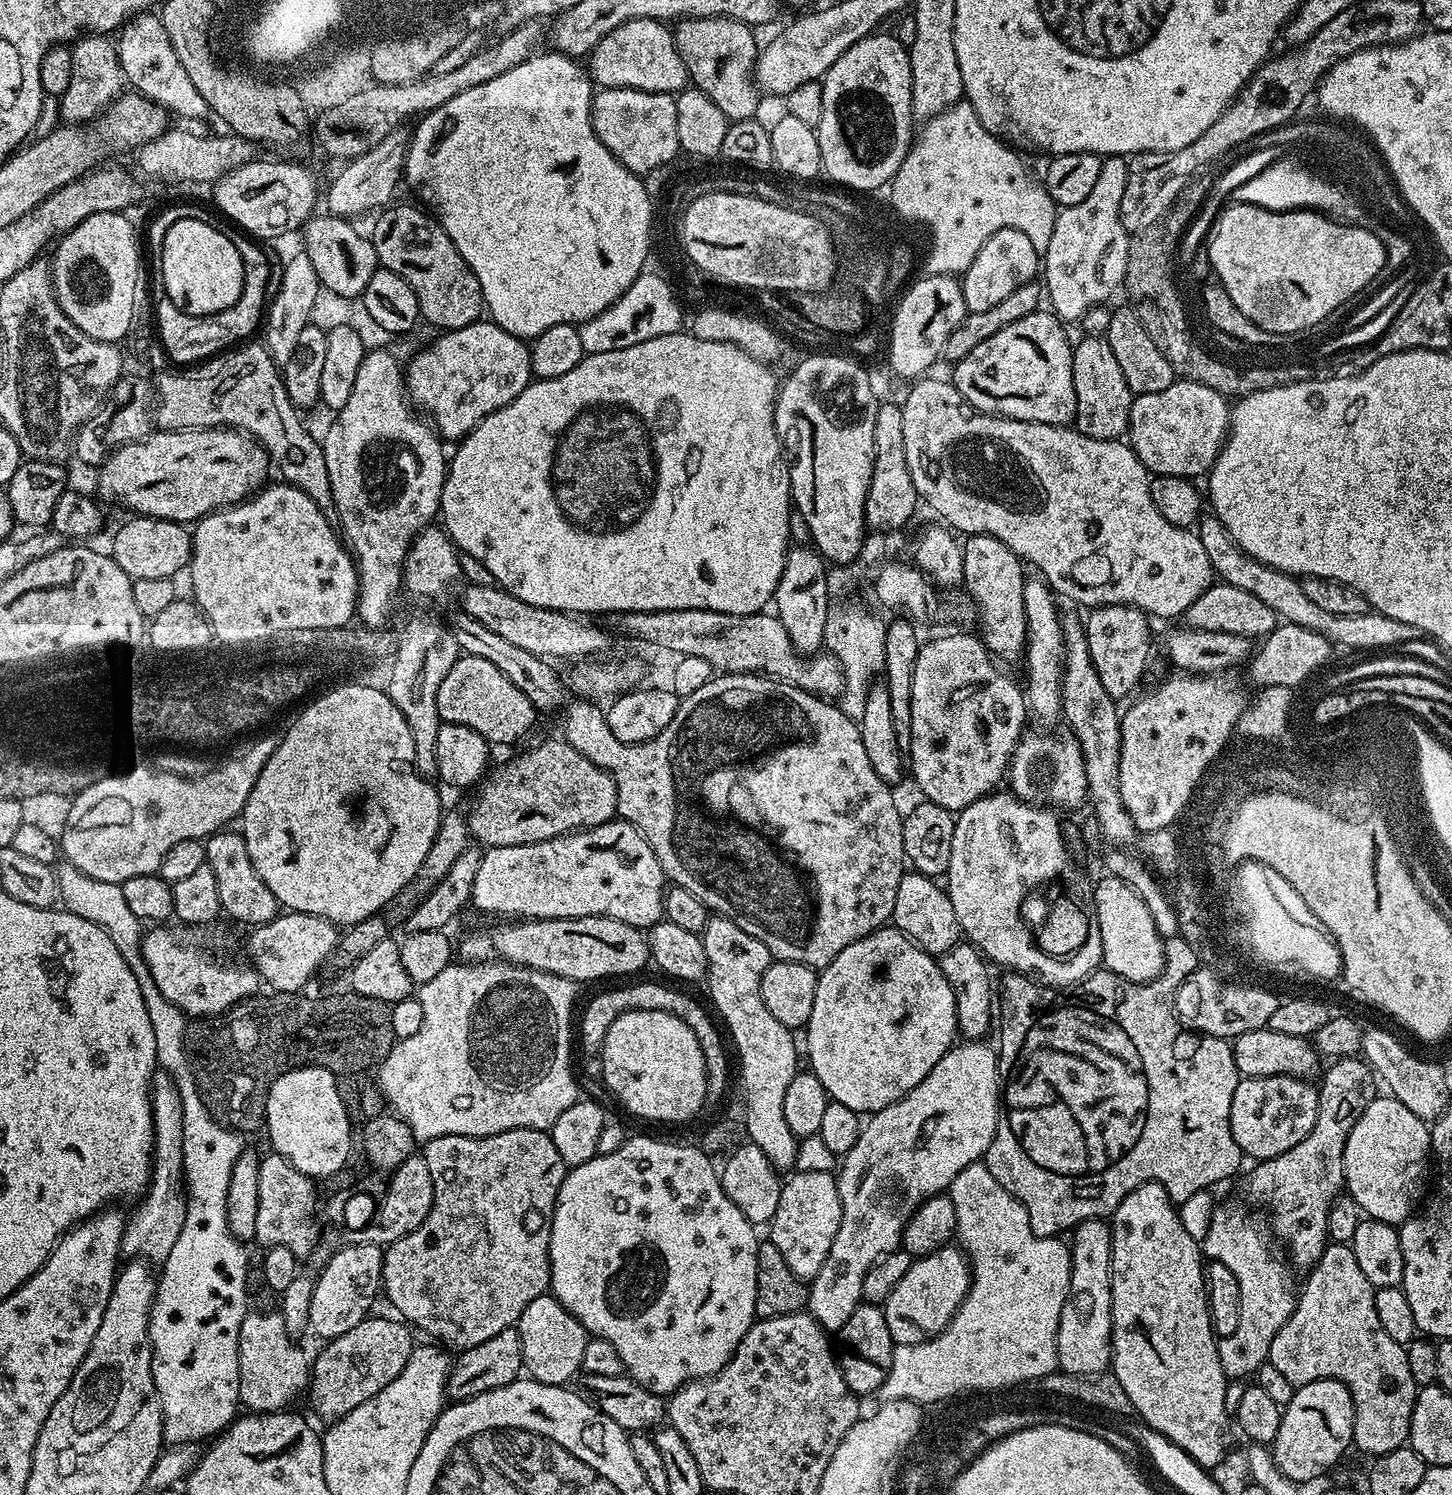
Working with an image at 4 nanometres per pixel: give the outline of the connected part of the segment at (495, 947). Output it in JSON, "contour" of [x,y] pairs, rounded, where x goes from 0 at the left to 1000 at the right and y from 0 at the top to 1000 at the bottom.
{"contour":[[[402,613],[397,615],[365,615],[360,617],[347,617],[345,621],[342,621],[337,625],[336,629],[331,631],[328,626],[322,626],[320,629],[316,629],[315,639],[320,643],[328,643],[331,641],[331,634],[336,637],[339,634],[340,640],[351,645],[359,645],[361,647],[373,649],[379,652],[384,652],[387,654],[395,657],[399,656],[416,656],[418,653],[433,653],[438,650],[448,642],[446,635],[446,627],[443,623],[431,617],[426,617],[419,613]]]}

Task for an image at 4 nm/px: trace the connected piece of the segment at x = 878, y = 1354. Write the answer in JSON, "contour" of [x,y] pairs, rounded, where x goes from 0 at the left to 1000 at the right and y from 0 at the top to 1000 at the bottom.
{"contour":[[[593,872],[585,879],[583,887],[580,887],[574,892],[574,904],[576,910],[580,916],[580,922],[583,922],[583,927],[589,931],[590,934],[596,935],[605,932],[607,924],[613,916],[615,903],[613,887],[610,887],[609,876],[605,872]]]}

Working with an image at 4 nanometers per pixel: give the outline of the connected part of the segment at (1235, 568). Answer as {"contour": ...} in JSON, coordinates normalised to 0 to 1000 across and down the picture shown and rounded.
{"contour":[[[836,344],[827,344],[825,348],[825,358],[828,366],[831,367],[831,373],[833,373],[835,383],[842,390],[853,392],[853,395],[858,395],[861,397],[864,397],[864,400],[872,403],[872,405],[875,405],[875,408],[877,408],[879,413],[885,417],[893,417],[899,421],[905,421],[913,425],[918,431],[922,432],[924,431],[926,433],[955,433],[952,435],[959,435],[961,434],[959,433],[961,431],[967,431],[969,428],[976,427],[977,423],[974,419],[971,419],[968,416],[963,416],[960,413],[953,412],[947,408],[943,408],[941,411],[932,411],[930,413],[928,411],[916,411],[914,408],[910,408],[905,403],[902,403],[902,400],[899,400],[899,397],[897,397],[897,392],[893,386],[886,384],[883,381],[877,381],[875,379],[866,376],[866,373],[858,371],[855,368],[855,365],[853,365],[853,363],[850,363],[850,360],[847,360],[844,352],[842,352],[842,349]]]}

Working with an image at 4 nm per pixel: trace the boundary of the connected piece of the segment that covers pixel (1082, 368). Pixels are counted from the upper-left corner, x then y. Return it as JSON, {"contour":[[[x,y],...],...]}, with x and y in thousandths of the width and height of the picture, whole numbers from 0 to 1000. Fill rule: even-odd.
{"contour":[[[760,224],[740,228],[738,233],[738,252],[741,264],[741,288],[751,293],[772,294],[777,288],[781,264],[778,258],[775,258],[775,252],[767,240],[767,234],[764,234]]]}

